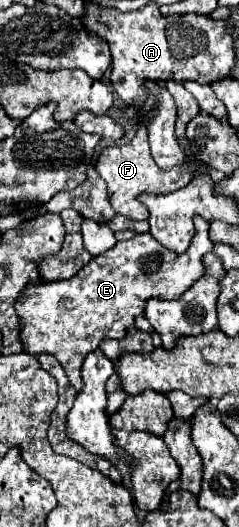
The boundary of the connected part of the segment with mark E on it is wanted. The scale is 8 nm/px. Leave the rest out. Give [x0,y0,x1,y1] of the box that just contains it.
[16,217,214,391]

